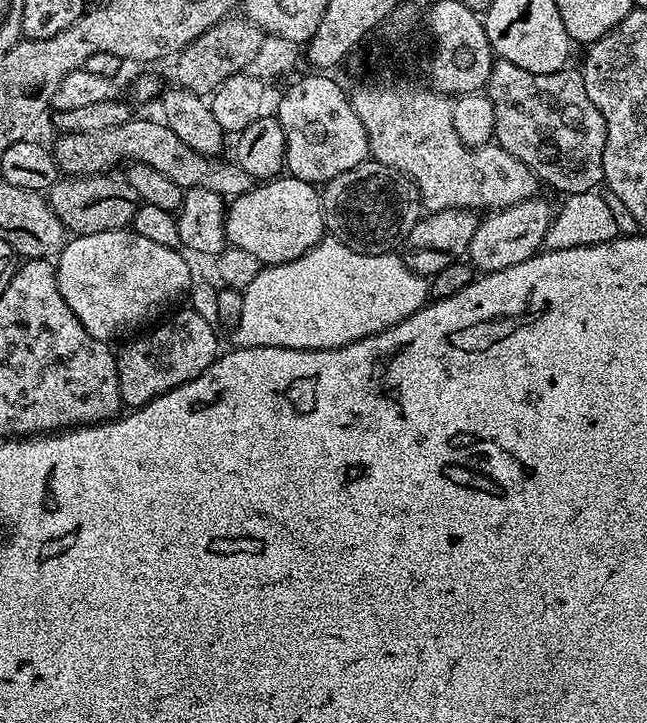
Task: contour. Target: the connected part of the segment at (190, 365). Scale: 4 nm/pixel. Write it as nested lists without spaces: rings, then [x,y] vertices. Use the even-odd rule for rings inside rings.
[[[185,310],[170,317],[168,324],[161,328],[132,338],[137,340],[124,342],[129,344],[121,343],[116,352],[116,365],[124,408],[131,410],[146,406],[154,398],[198,378],[198,374],[206,371],[218,355],[216,331],[214,325],[202,318],[202,314]]]

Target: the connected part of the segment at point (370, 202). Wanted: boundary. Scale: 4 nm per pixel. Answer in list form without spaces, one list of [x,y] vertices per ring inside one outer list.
[[[373,159],[328,181],[323,185],[322,199],[325,229],[346,247],[366,255],[399,249],[422,215],[416,183],[403,172]]]

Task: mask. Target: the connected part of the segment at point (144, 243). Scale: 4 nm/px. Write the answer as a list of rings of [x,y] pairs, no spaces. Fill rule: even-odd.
[[[131,230],[72,236],[59,254],[56,284],[60,287],[62,298],[66,298],[66,306],[74,310],[74,314],[91,336],[105,342],[116,339],[119,341],[135,333],[135,328],[146,323],[163,304],[168,304],[171,300],[178,299],[183,292],[185,295],[189,291],[194,277],[192,268],[184,261],[183,255],[185,256],[183,251],[161,246],[159,242],[150,242],[150,238],[142,238]]]

